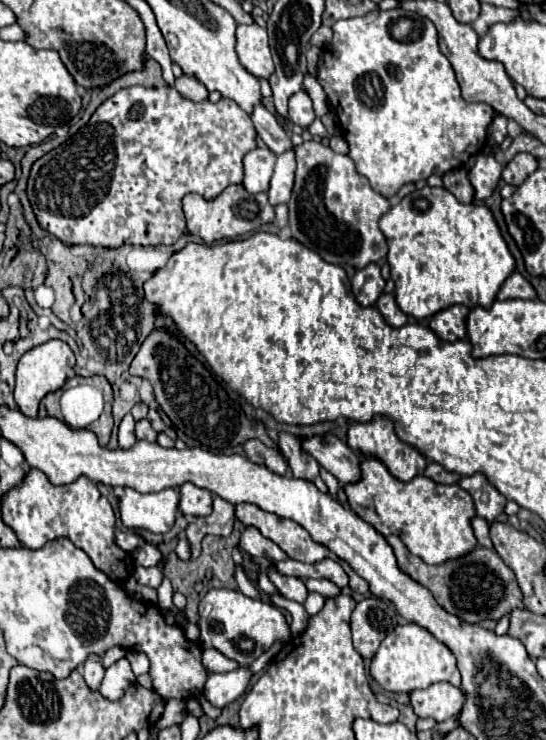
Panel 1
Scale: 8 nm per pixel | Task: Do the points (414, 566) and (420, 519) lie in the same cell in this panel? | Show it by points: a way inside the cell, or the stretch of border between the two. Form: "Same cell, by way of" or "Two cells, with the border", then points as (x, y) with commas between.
Two cells, with the border (387, 539), (392, 535), (399, 536), (407, 550), (411, 554), (422, 558), (427, 564), (441, 565), (447, 560), (455, 559)

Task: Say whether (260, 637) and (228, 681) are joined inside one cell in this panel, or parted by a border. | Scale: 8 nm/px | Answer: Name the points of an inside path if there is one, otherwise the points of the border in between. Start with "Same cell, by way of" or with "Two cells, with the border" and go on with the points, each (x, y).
Two cells, with the border (240, 665), (250, 666), (259, 656), (262, 656), (269, 650), (276, 641), (285, 642)

